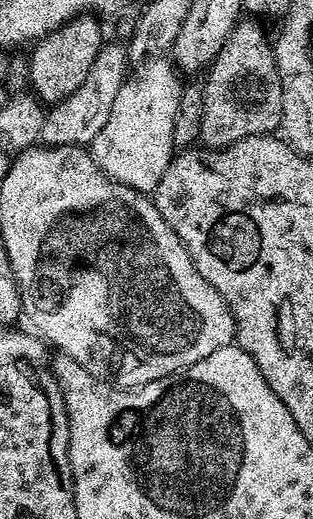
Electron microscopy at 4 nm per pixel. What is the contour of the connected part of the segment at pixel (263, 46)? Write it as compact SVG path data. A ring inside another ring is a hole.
M239 20L232 28L232 32L224 40L224 48L220 48L220 52L214 57L208 69L204 74L204 108L202 109L202 119L200 120L200 142L206 148L221 148L223 146L231 146L236 144L236 140L244 140L248 136L256 136L257 134L273 135L282 124L282 89L280 88L280 76L276 68L276 60L274 59L274 47L271 39L266 39L266 34L257 26L259 23L254 20Z

